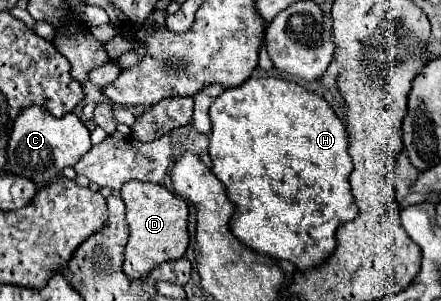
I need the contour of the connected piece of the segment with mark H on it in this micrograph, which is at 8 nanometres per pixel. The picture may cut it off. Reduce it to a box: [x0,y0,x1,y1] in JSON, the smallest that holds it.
[210,77,358,269]

